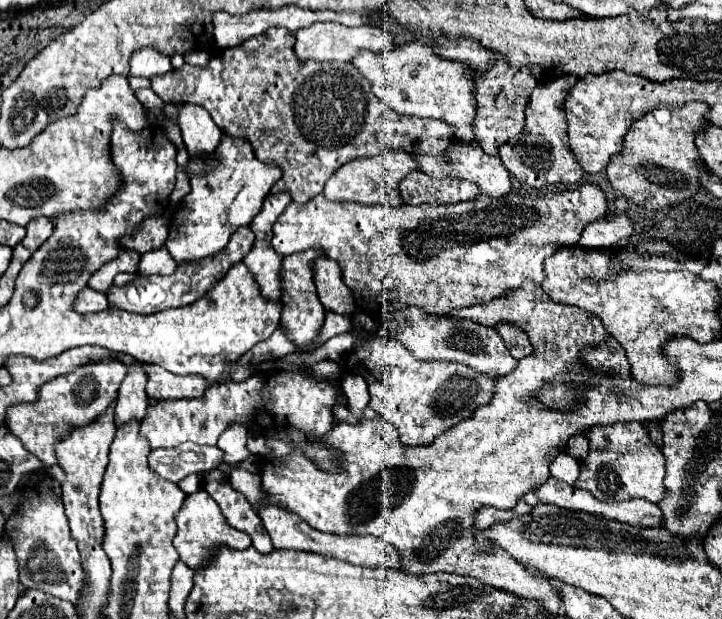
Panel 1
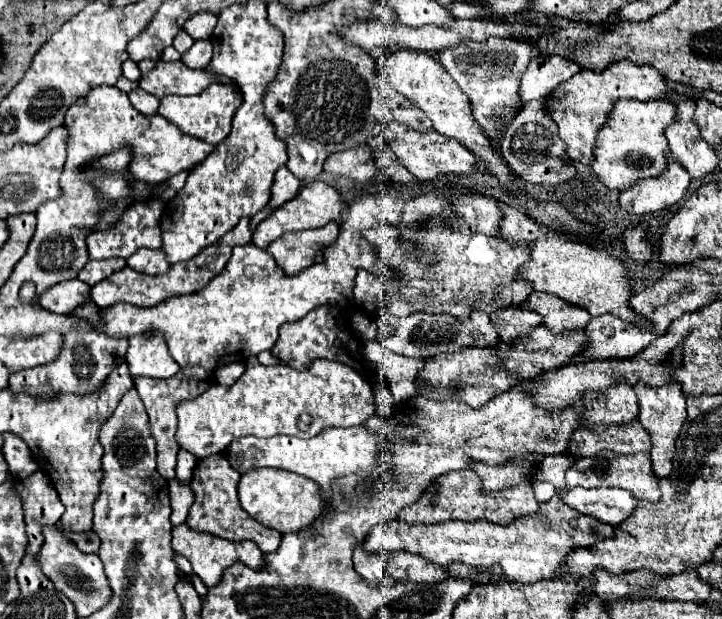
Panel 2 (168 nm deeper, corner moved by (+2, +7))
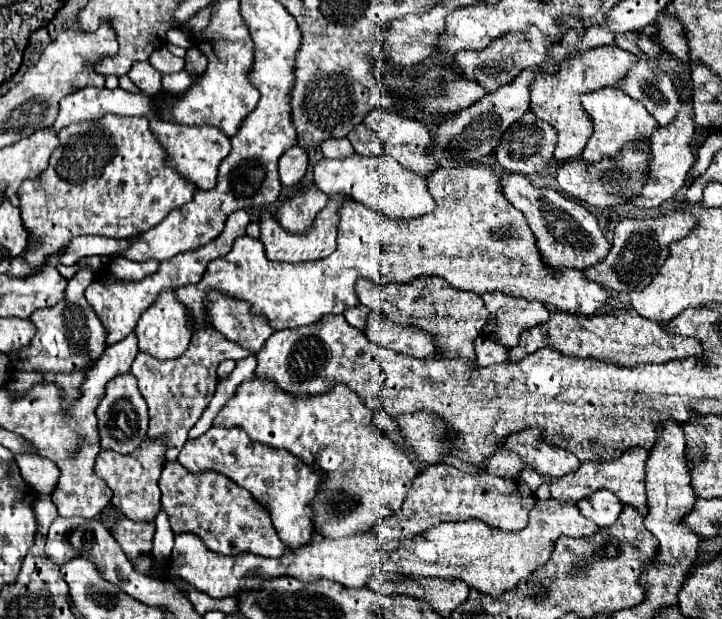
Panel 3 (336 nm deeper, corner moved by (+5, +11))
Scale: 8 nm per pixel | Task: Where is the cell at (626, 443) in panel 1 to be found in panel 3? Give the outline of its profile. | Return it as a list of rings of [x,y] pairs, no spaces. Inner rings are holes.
[[[629,448],[623,452],[621,458],[605,462],[605,464],[595,464],[595,462],[583,462],[581,468],[569,476],[563,476],[561,480],[555,480],[551,484],[551,494],[555,500],[561,502],[579,502],[585,496],[591,496],[595,490],[611,490],[621,504],[637,508],[643,516],[649,514],[647,510],[647,492],[645,492],[645,464],[649,458],[649,450],[645,448]]]

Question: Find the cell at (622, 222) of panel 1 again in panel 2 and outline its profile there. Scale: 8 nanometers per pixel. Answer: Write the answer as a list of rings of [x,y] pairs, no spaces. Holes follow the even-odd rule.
[[[668,156],[668,170],[660,178],[640,180],[634,188],[620,192],[620,208],[628,214],[648,214],[662,210],[670,204],[676,204],[688,190],[688,172],[676,162],[676,158]]]

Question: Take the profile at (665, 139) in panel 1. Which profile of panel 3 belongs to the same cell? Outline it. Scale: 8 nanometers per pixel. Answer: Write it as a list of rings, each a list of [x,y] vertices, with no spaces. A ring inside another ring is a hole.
[[[609,86],[609,88],[589,92],[589,94],[581,96],[581,104],[593,122],[593,134],[581,154],[581,158],[585,162],[599,162],[601,158],[619,156],[619,150],[625,144],[631,144],[637,138],[651,138],[653,130],[657,128],[657,120],[653,120],[653,116],[641,106],[641,102],[629,98],[619,88]]]

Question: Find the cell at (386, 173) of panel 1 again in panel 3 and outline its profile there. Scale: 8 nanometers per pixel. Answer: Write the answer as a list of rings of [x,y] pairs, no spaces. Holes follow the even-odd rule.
[[[329,138],[321,144],[321,152],[325,158],[345,158],[353,154],[353,146],[347,138]]]

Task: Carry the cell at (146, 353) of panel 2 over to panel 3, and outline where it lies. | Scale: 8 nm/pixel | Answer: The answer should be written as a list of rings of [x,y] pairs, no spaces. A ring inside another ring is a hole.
[[[165,288],[161,290],[161,294],[157,296],[155,304],[151,304],[151,308],[147,308],[137,326],[135,326],[135,334],[139,338],[139,350],[149,352],[151,356],[159,358],[159,360],[171,360],[181,356],[191,340],[191,332],[189,332],[189,312],[185,312],[185,306],[173,296],[173,288]]]

